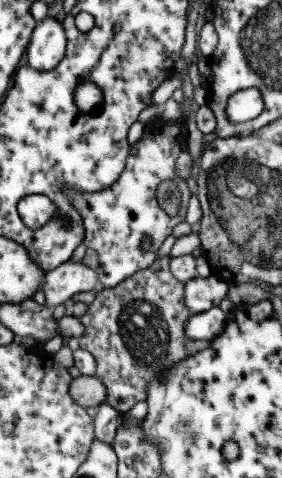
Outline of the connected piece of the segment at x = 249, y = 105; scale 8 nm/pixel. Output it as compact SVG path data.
M252 87L238 90L229 96L226 114L233 123L243 123L256 118L264 107L260 89Z

